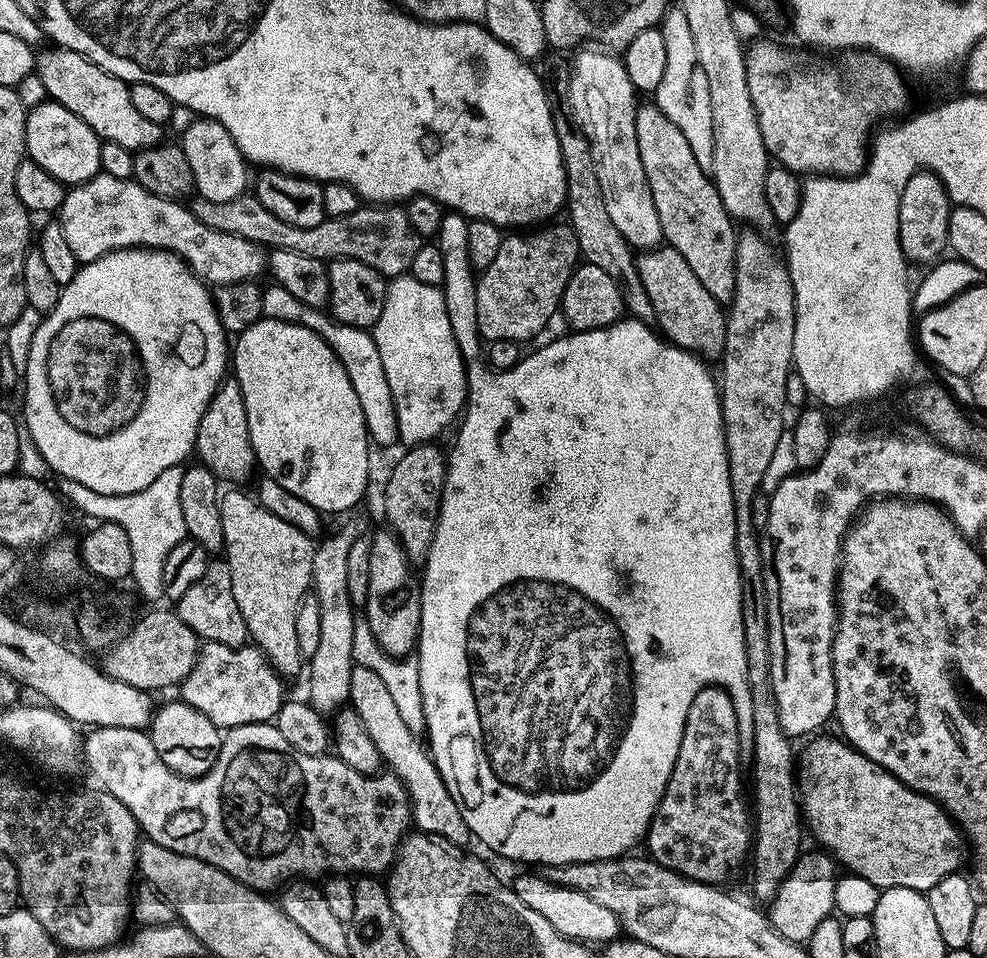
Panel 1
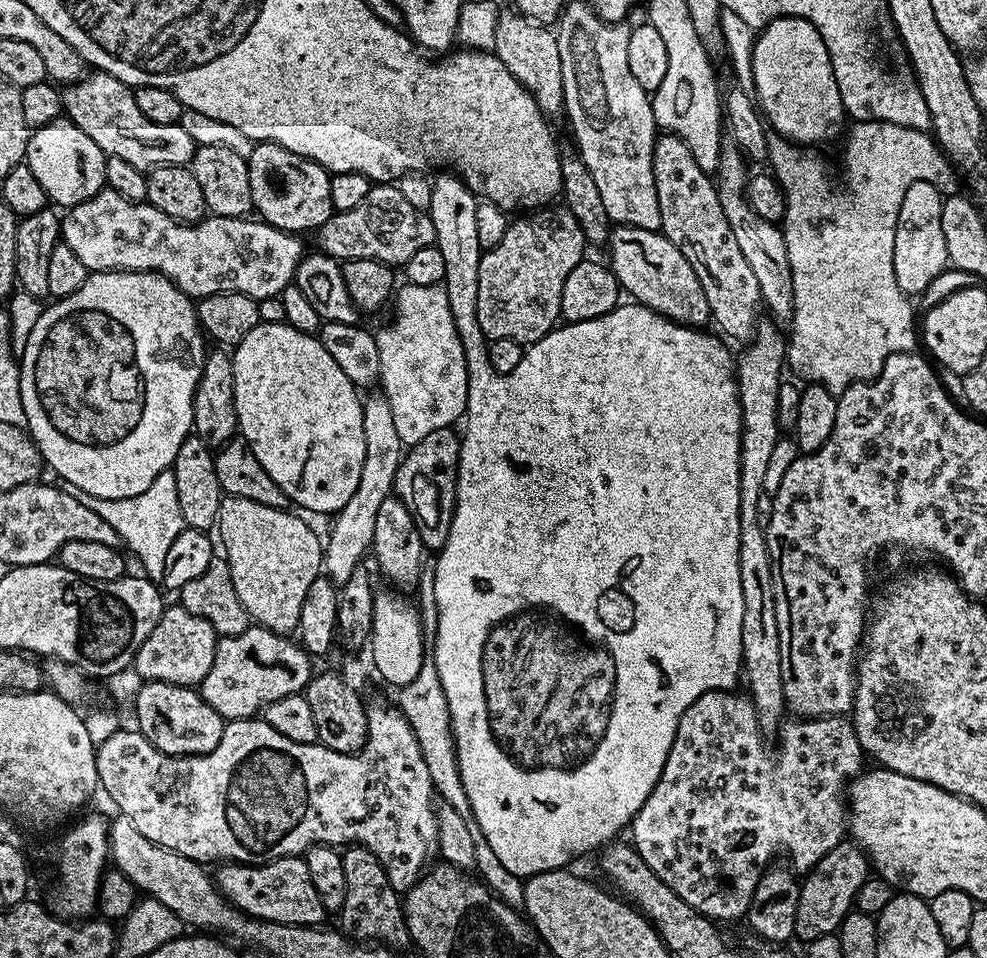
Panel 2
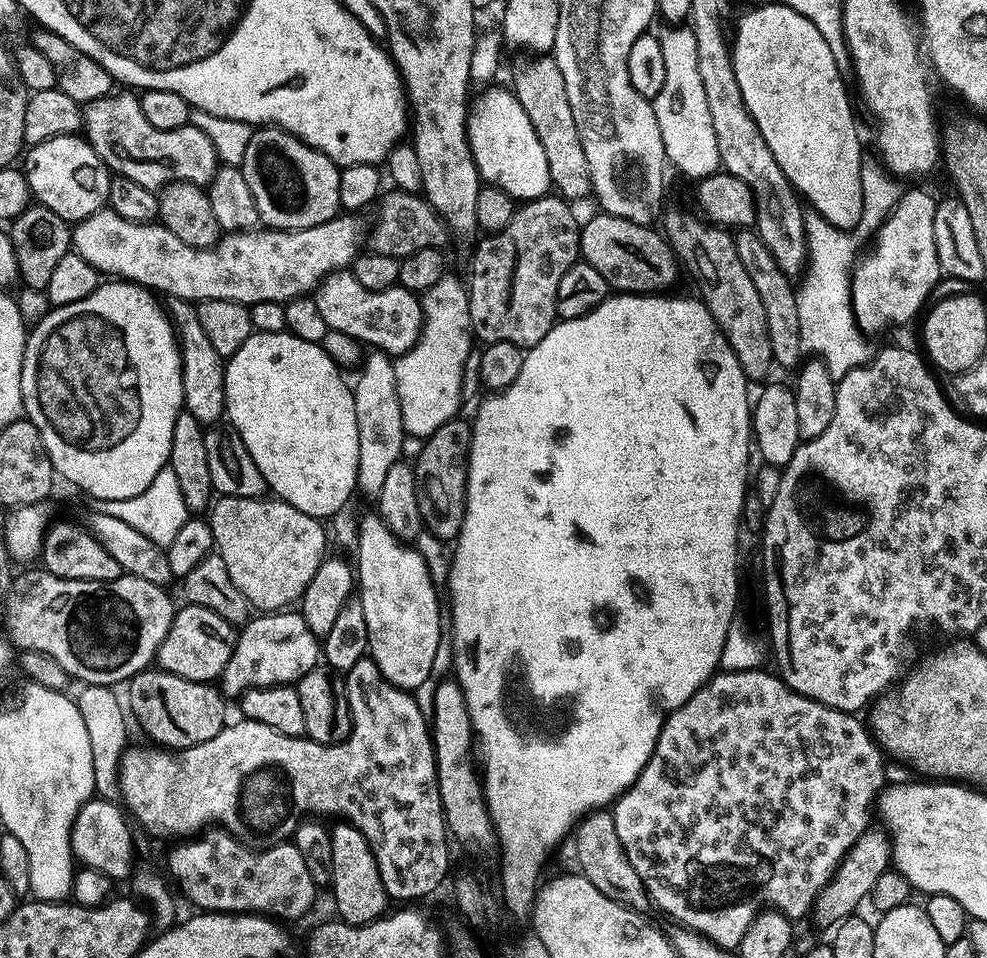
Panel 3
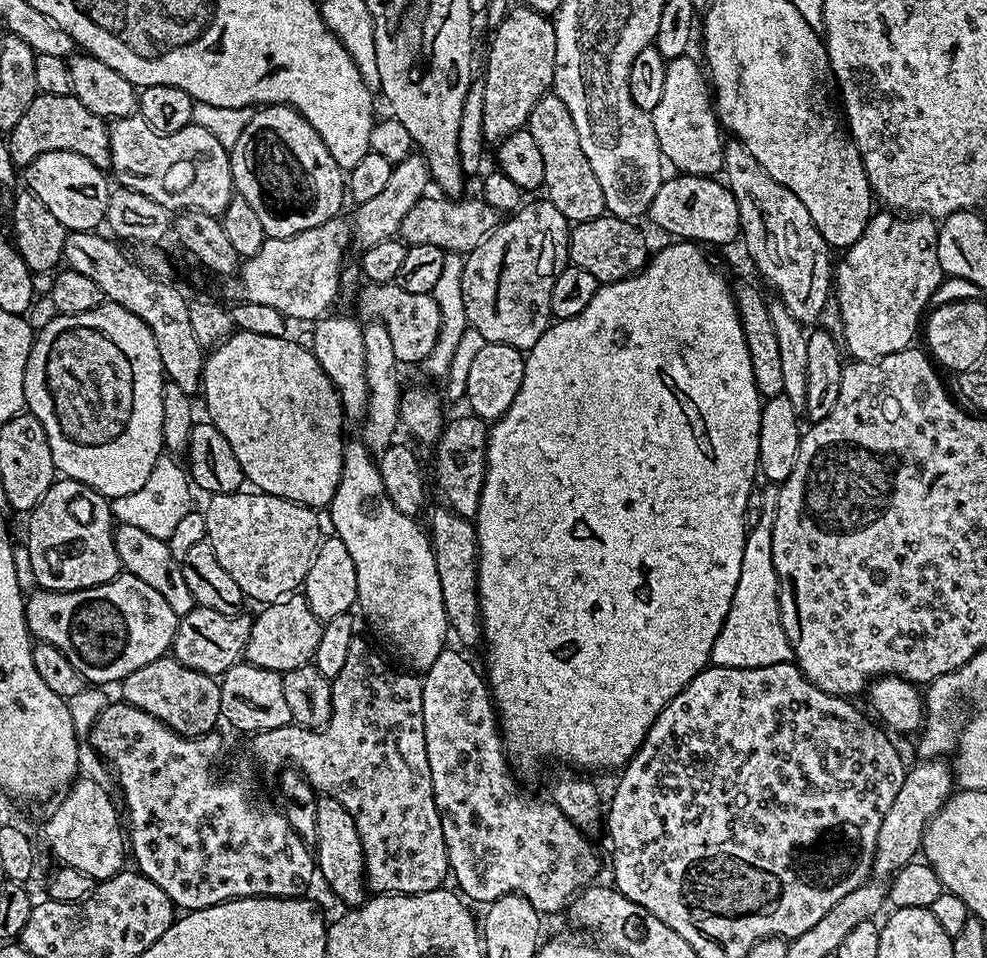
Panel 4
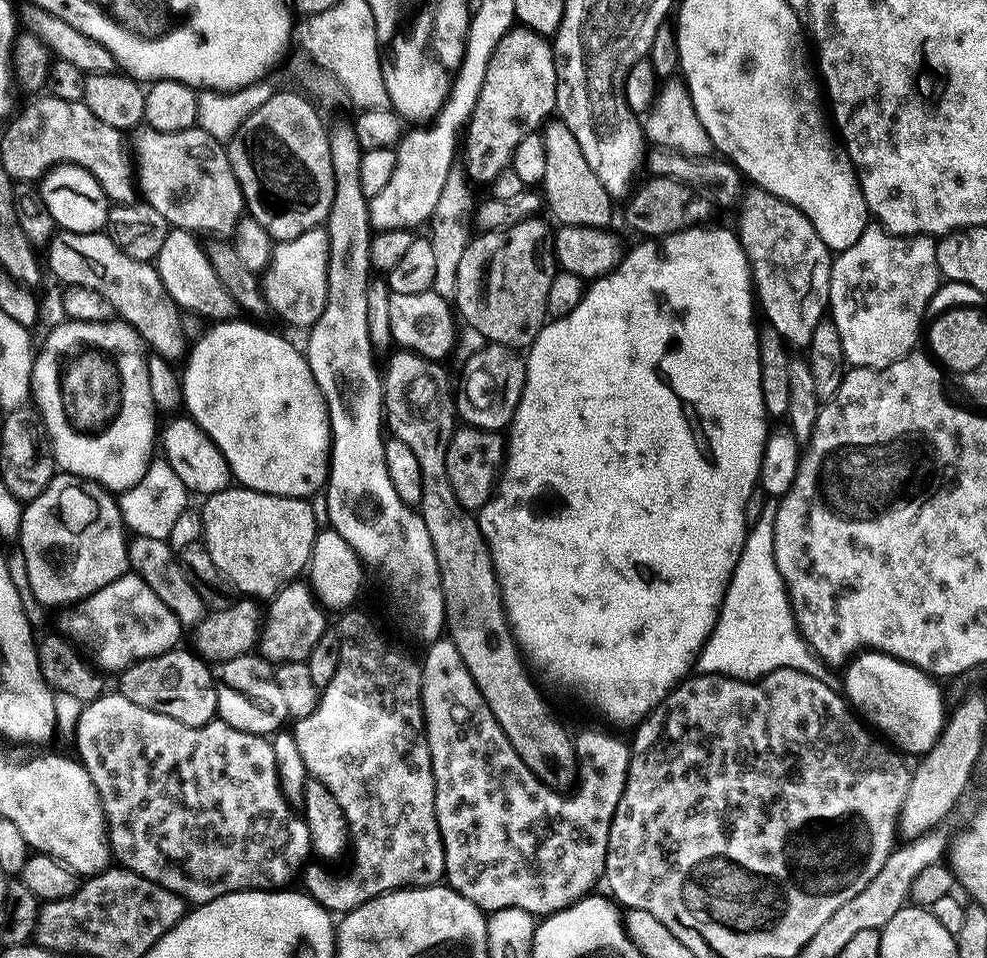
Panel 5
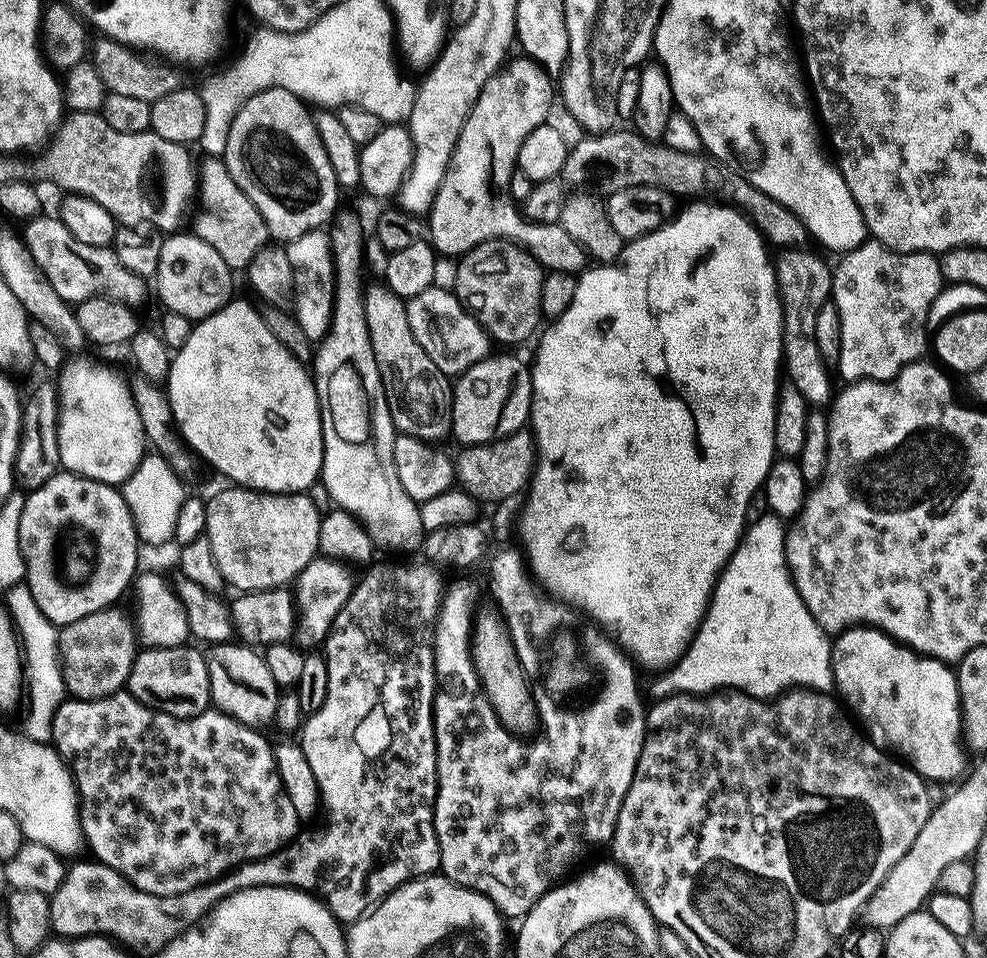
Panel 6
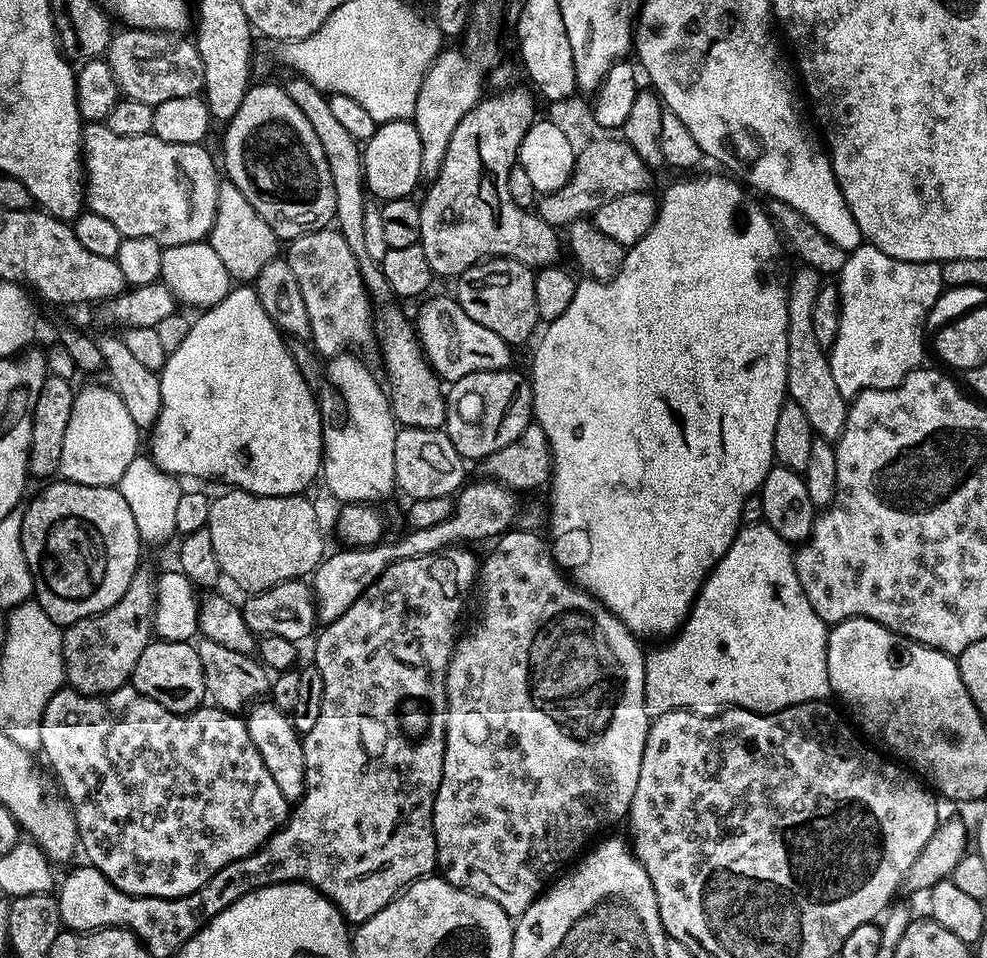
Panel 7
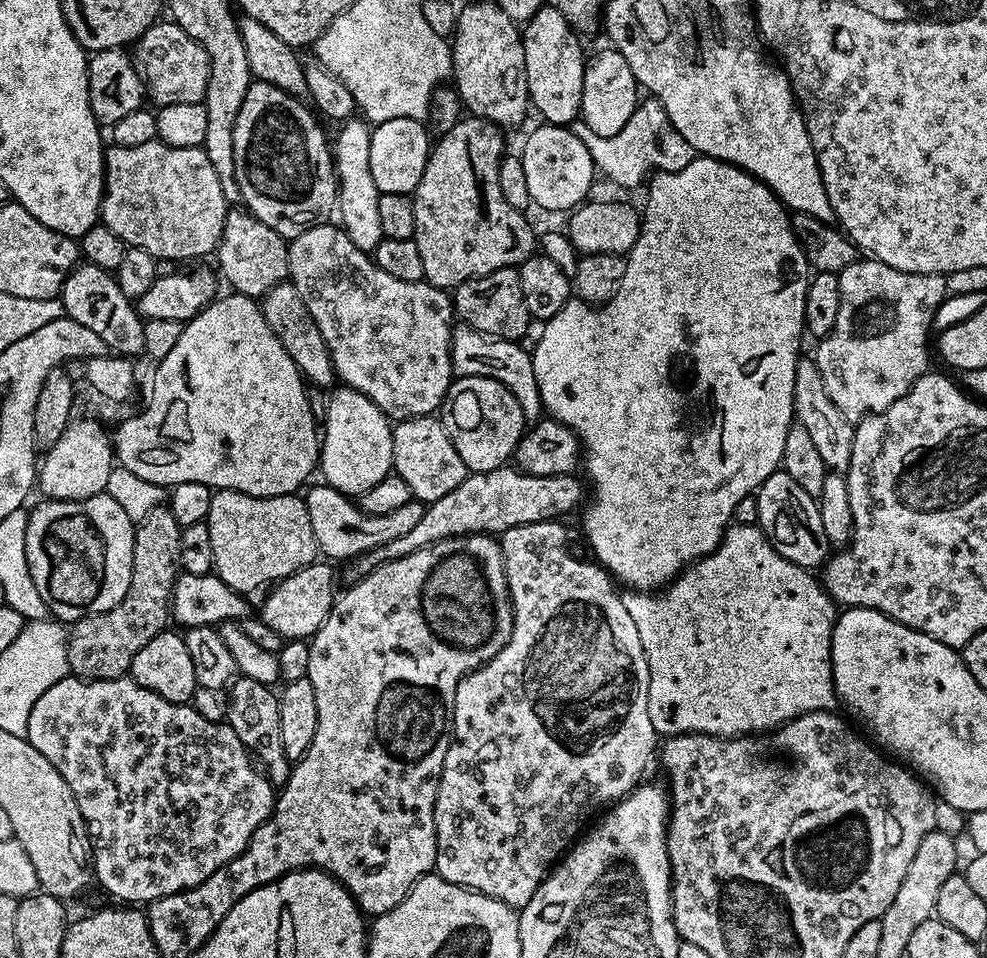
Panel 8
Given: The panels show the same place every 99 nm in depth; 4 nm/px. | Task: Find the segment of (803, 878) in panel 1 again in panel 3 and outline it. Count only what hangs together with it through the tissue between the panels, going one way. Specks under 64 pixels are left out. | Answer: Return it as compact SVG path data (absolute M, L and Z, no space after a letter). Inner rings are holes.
M870 826L850 846L850 850L840 863L840 868L832 875L832 880L818 894L816 903L812 906L811 919L820 924L835 926L847 916L853 915L860 903L867 901L874 890L874 882L882 878L882 874L889 871L892 864L892 841L885 829L880 826Z

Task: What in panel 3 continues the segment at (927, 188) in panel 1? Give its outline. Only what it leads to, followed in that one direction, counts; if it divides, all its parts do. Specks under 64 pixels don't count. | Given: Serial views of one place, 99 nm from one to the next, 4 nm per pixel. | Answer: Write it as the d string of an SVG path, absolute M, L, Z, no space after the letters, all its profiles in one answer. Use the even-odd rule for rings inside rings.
M920 188L901 191L900 201L871 241L872 249L857 259L852 269L852 313L865 333L880 332L891 324L904 324L919 317L929 303L931 291L942 279L938 246L934 246L937 203L937 197Z

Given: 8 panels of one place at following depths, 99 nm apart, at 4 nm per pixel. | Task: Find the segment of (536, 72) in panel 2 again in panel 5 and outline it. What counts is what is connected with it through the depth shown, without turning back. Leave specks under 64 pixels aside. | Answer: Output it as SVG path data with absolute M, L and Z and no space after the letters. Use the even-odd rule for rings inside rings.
M548 122L543 125L542 135L546 146L546 174L542 181L542 195L547 211L564 226L607 229L612 220L614 197L598 182L598 174L590 170L590 162L582 154L582 146L570 134L564 123Z

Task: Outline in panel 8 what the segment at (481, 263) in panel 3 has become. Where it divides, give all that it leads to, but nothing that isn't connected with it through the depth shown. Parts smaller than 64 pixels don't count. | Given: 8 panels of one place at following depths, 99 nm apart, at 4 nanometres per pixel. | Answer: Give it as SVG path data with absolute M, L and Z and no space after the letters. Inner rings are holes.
M499 268L485 276L476 276L454 289L454 312L465 325L475 332L502 340L523 341L528 332L530 317L522 296L520 273L516 268Z

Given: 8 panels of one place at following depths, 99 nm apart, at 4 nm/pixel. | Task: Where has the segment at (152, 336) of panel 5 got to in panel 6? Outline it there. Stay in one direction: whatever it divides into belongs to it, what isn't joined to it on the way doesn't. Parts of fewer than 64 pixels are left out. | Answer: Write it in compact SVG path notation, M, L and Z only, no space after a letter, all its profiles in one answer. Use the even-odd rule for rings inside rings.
M41 214L34 220L29 220L23 225L22 235L24 245L30 250L42 274L58 290L63 300L75 306L86 298L105 296L111 300L122 302L128 308L139 309L139 304L150 294L150 284L145 277L134 274L118 262L116 253L111 247L90 246L90 242L78 242L66 230L66 226L55 215Z

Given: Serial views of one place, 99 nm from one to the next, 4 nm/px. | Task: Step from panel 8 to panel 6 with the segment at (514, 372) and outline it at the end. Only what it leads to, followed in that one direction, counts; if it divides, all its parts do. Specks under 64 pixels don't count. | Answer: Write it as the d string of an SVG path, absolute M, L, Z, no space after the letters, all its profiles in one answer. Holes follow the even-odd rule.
M435 286L422 290L422 294L409 296L406 300L408 322L418 346L430 354L434 366L450 378L459 377L470 366L474 366L489 355L490 337L468 309L461 304L455 291Z

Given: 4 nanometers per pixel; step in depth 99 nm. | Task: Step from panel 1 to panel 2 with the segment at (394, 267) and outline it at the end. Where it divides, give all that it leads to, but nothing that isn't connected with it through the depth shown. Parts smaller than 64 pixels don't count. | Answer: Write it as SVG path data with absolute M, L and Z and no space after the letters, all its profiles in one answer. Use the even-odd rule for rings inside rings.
M392 182L387 184L373 183L370 194L366 194L361 204L354 206L354 210L345 212L333 211L332 217L322 226L315 229L316 244L321 253L325 256L333 256L335 260L341 262L345 260L377 260L383 264L402 266L410 262L410 258L417 250L422 250L425 246L430 246L436 242L436 231L434 222L430 222L427 212L416 209L410 202L406 202L406 197L402 190Z

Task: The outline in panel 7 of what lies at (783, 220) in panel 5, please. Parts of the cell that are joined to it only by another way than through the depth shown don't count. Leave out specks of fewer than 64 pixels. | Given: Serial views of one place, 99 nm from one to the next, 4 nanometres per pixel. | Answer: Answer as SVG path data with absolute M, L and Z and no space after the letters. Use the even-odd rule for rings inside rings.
M807 266L799 269L801 272L794 275L788 282L788 353L786 354L786 370L788 371L788 391L787 395L806 413L806 418L810 418L810 426L813 433L829 442L840 439L844 423L848 417L849 401L842 394L838 394L838 386L834 382L834 374L830 374L829 353L821 348L818 338L814 334L813 315L814 298L818 298L818 290L822 286L821 273L816 272Z

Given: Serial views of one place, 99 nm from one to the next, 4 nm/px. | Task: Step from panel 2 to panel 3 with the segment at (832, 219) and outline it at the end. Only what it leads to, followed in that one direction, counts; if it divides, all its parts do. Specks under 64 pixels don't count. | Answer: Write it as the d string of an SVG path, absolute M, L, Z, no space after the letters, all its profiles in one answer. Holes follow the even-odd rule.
M865 159L862 166L864 205L862 218L857 222L854 231L835 228L814 211L809 211L804 218L808 262L799 281L801 284L798 284L797 295L801 346L809 357L821 360L837 381L850 370L867 364L870 359L868 344L864 341L865 333L852 313L852 269L862 252L860 240L871 241L900 201L900 184L901 181L879 159Z

